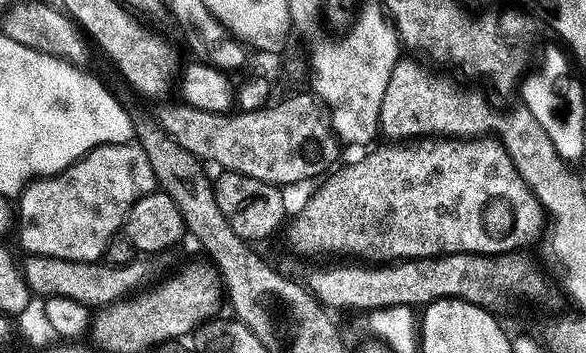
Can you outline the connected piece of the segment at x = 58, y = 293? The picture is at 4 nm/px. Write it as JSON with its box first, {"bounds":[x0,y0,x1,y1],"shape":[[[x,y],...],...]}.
{"bounds":[26,256,152,308],"shape":[[[31,256],[26,260],[27,286],[31,289],[32,295],[39,297],[40,294],[40,299],[43,300],[68,298],[77,300],[77,304],[82,306],[102,308],[140,293],[152,281],[151,266],[147,263],[150,261],[147,260],[136,260],[127,266],[109,266],[106,261],[70,262],[49,256]]]}

